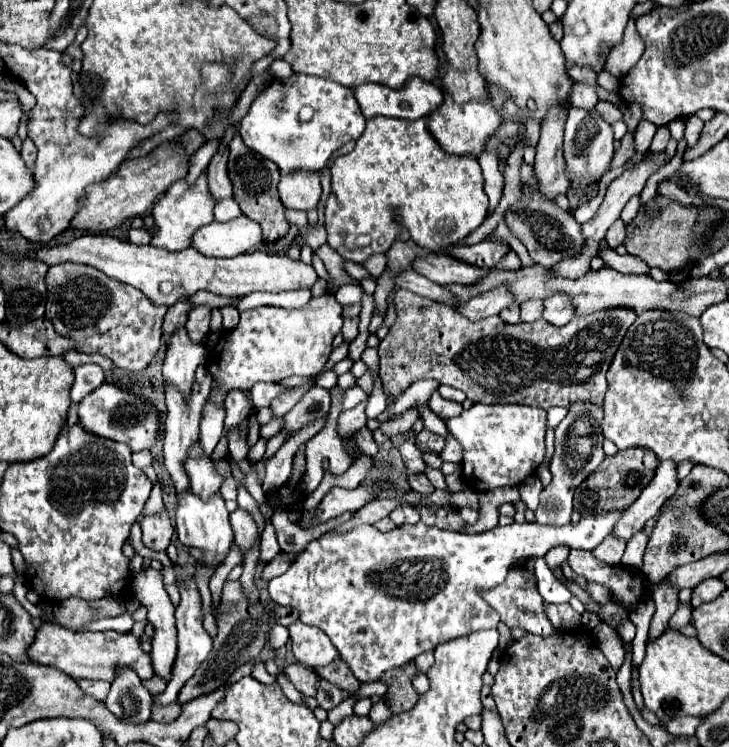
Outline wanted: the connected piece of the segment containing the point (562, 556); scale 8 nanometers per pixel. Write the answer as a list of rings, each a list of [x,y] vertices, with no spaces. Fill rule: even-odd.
[[[552,547],[552,551],[548,551],[548,553],[544,555],[544,561],[546,561],[546,565],[548,565],[550,569],[562,567],[562,563],[568,559],[568,553],[570,553],[568,547]]]

